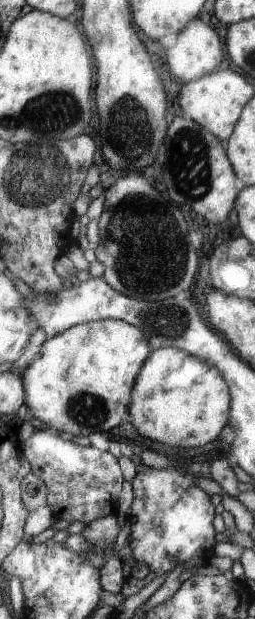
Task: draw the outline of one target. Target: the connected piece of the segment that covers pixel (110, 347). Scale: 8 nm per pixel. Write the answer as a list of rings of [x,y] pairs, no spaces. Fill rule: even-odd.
[[[101,319],[72,326],[41,344],[29,368],[20,372],[25,404],[51,430],[87,436],[108,432],[125,422],[133,386],[152,354],[144,332],[121,319]]]

